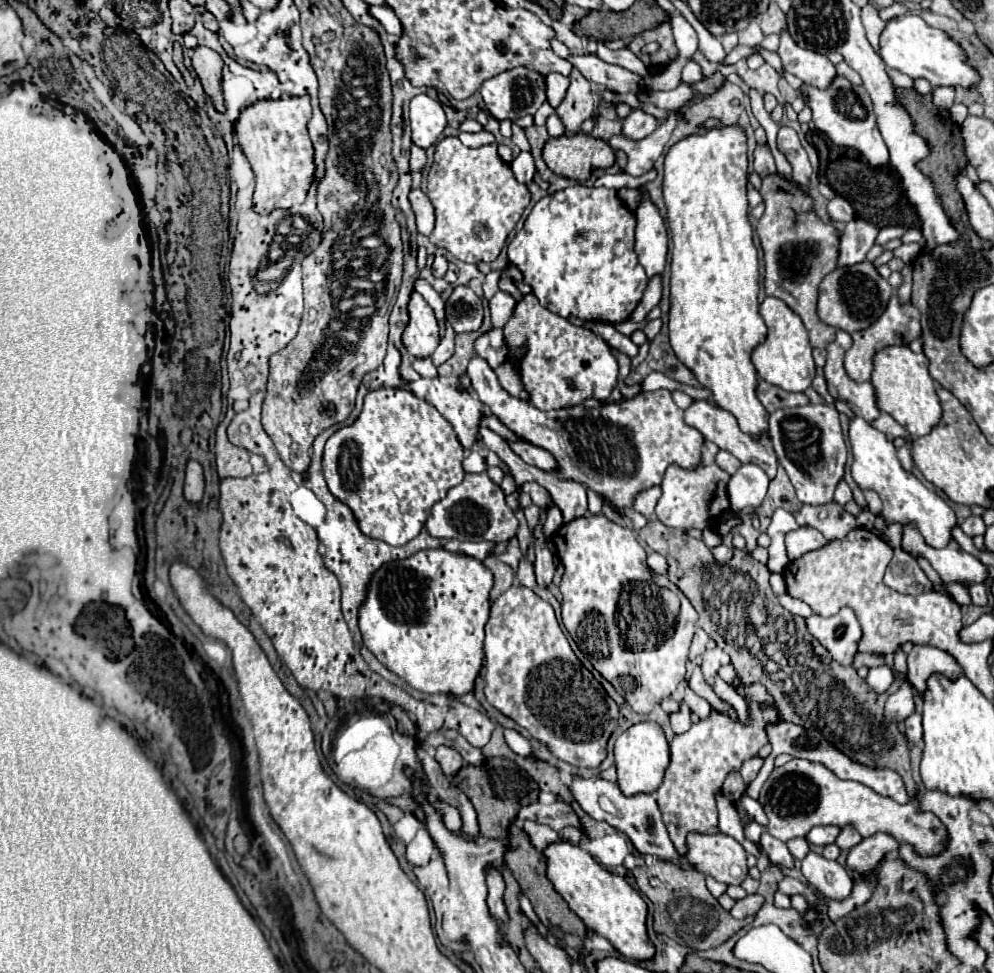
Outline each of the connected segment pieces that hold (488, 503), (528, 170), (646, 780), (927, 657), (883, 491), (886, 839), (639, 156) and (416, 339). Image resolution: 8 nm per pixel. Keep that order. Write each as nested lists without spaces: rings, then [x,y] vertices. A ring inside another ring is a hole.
[[[483,471],[483,473],[467,473],[459,485],[451,487],[447,497],[433,505],[425,527],[431,537],[505,543],[509,537],[517,533],[519,523],[515,519],[513,509],[505,503],[505,493],[501,491],[501,487],[489,479],[487,471]]]
[[[521,151],[521,153],[513,159],[513,163],[511,163],[511,171],[513,171],[513,177],[515,177],[519,183],[523,183],[523,185],[531,183],[533,173],[535,173],[533,155]]]
[[[643,721],[631,725],[615,741],[615,765],[617,765],[617,783],[621,791],[631,797],[637,793],[653,793],[661,783],[665,769],[669,765],[669,743],[659,723]]]
[[[915,645],[907,655],[907,665],[909,665],[907,677],[919,695],[927,691],[927,677],[931,677],[931,673],[945,675],[951,681],[955,681],[961,675],[957,661],[949,653],[935,647]]]
[[[855,417],[851,421],[849,441],[853,447],[853,455],[855,455],[855,461],[851,465],[853,479],[861,489],[873,489],[879,493],[879,497],[883,501],[886,527],[895,522],[907,525],[911,521],[911,523],[915,523],[917,531],[923,535],[927,545],[931,545],[931,547],[949,545],[949,541],[953,539],[951,531],[957,525],[955,511],[945,503],[943,497],[939,497],[935,491],[929,491],[911,471],[903,469],[893,441],[889,441],[881,431],[873,429],[861,417]]]
[[[877,833],[869,839],[863,839],[859,845],[855,845],[851,851],[849,851],[849,857],[847,857],[847,867],[851,871],[857,871],[857,873],[863,873],[863,875],[869,875],[875,871],[875,867],[881,863],[881,859],[887,855],[887,853],[893,853],[899,849],[899,843],[887,835],[887,833]]]
[[[673,113],[665,123],[661,123],[659,129],[655,129],[649,137],[645,137],[641,141],[631,141],[631,139],[621,137],[621,135],[615,135],[615,137],[607,139],[607,143],[613,149],[623,149],[627,153],[625,173],[639,177],[639,175],[647,173],[649,169],[653,169],[653,163],[663,153],[663,149],[665,149],[669,137],[671,137],[673,127],[677,125],[677,119],[679,117]]]
[[[419,293],[411,295],[409,301],[409,325],[403,333],[403,343],[411,357],[429,357],[439,345],[439,327],[433,309],[425,303]]]

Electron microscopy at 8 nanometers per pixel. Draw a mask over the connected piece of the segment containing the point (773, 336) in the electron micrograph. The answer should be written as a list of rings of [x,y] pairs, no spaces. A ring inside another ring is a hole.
[[[767,297],[759,305],[759,313],[761,313],[763,321],[769,329],[767,339],[751,355],[759,377],[765,379],[771,385],[781,387],[783,391],[793,391],[793,393],[805,391],[807,387],[811,387],[811,381],[817,375],[817,367],[815,367],[813,355],[811,355],[811,345],[809,345],[807,331],[803,329],[803,321],[799,321],[799,315],[795,315],[777,297]]]

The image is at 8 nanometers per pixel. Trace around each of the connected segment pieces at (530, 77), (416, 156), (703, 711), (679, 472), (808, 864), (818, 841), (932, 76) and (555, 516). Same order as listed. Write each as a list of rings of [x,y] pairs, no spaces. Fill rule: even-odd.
[[[515,67],[515,69],[503,71],[503,73],[487,79],[487,81],[483,81],[479,93],[481,93],[483,103],[487,105],[489,113],[497,121],[503,121],[503,119],[517,121],[523,115],[535,115],[535,111],[547,99],[545,97],[545,81],[543,81],[543,75],[539,75],[537,71],[529,71],[525,67]]]
[[[411,145],[411,159],[409,159],[409,169],[411,173],[421,171],[425,167],[425,151],[417,145]]]
[[[687,687],[687,691],[685,691],[685,703],[687,703],[689,709],[691,709],[693,713],[697,713],[701,719],[705,719],[705,717],[709,715],[709,711],[711,711],[711,705],[709,705],[705,699],[697,697],[689,687]]]
[[[705,441],[703,443],[703,453],[701,453],[701,463],[695,469],[683,469],[679,465],[671,465],[667,469],[667,473],[663,475],[663,483],[661,483],[661,499],[655,507],[655,517],[675,529],[711,529],[715,535],[725,537],[727,533],[731,533],[737,525],[741,525],[741,517],[737,517],[731,509],[731,501],[727,497],[727,481],[731,479],[729,473],[725,473],[717,463],[715,463],[715,455],[719,453],[719,447],[715,443]],[[725,513],[731,513],[729,519],[721,521],[721,517]]]
[[[811,851],[803,859],[801,871],[807,877],[809,885],[813,885],[819,893],[823,893],[829,899],[841,901],[851,893],[853,881],[847,869],[843,869],[837,861],[829,861],[823,855],[817,855]]]
[[[827,825],[827,827],[813,827],[809,833],[807,833],[807,841],[811,845],[819,845],[819,847],[825,847],[825,845],[831,845],[835,841],[835,837],[839,835],[839,827],[833,827],[833,825]]]
[[[899,15],[889,19],[879,37],[879,53],[887,67],[897,69],[913,79],[927,79],[933,87],[973,87],[977,83],[977,73],[965,63],[963,49],[955,45],[953,39],[943,31],[929,27],[919,15]]]
[[[553,505],[547,513],[547,518],[543,525],[543,531],[547,537],[551,537],[555,530],[563,525],[562,513],[558,507]]]

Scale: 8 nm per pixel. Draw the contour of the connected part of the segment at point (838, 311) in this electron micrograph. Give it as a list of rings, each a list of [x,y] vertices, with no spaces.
[[[861,261],[859,265],[851,267],[837,267],[819,285],[817,313],[823,323],[835,329],[843,329],[847,333],[861,331],[883,315],[891,293],[893,293],[891,285],[877,273],[871,261]]]

